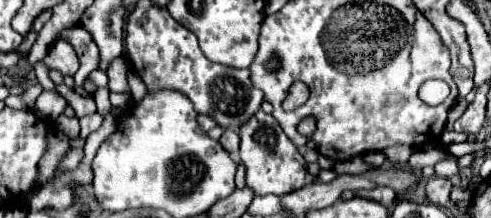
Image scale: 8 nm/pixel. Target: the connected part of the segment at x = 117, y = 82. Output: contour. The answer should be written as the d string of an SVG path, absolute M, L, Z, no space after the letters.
M122 56L116 58L111 62L107 69L107 74L109 77L108 88L110 91L114 92L125 92L129 91L127 75L129 69L127 65L123 62Z

